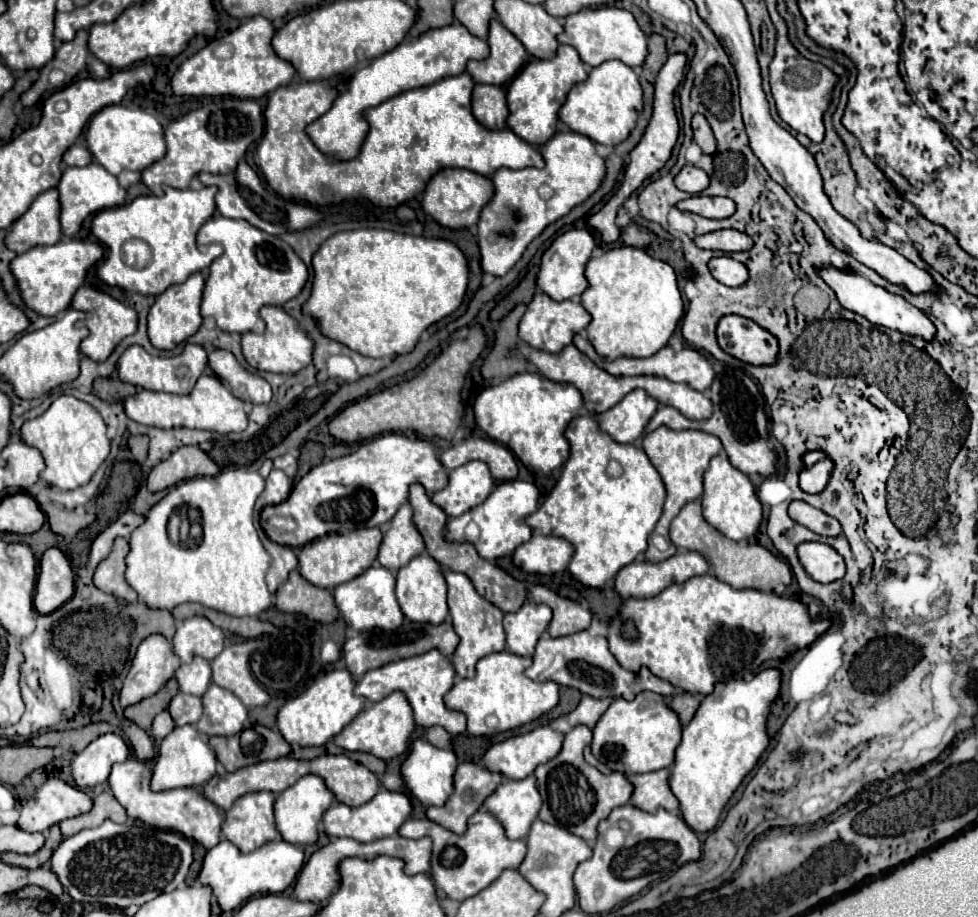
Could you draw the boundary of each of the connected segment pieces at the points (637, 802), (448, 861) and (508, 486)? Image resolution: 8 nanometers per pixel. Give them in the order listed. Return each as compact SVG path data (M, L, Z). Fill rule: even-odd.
M669 768L628 776L628 780L635 786L630 803L645 812L657 812L659 808L665 808L667 812L679 812L679 800L671 792L669 776Z
M479 810L469 818L469 826L465 834L453 834L447 828L427 820L427 818L409 818L401 828L399 834L403 838L423 838L429 836L433 840L433 858L431 858L431 874L435 886L443 890L453 900L467 900L489 884L493 884L499 874L507 868L519 868L525 858L525 842L523 840L509 840L505 836L503 824L487 810Z
M523 480L501 482L495 486L495 490L489 494L489 498L483 504L479 504L477 508L471 508L469 512L465 512L457 518L449 518L447 532L445 532L447 540L465 542L467 540L465 528L473 522L479 528L479 538L473 542L479 556L483 556L485 560L507 556L519 544L523 544L531 538L531 528L529 528L529 524L525 524L525 518L537 510L537 504L539 504L539 490L535 484L523 482Z

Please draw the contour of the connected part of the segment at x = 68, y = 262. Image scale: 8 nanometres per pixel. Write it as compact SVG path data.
M61 240L53 246L35 246L25 254L19 254L11 262L11 270L21 288L23 300L29 308L41 316L57 316L71 308L77 288L83 284L87 272L103 258L103 246L89 240Z

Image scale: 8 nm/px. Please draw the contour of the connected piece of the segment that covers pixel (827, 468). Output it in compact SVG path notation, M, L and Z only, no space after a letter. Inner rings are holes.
M807 452L805 468L799 474L799 486L807 494L819 494L829 484L829 476L833 472L833 460L825 456L825 452Z

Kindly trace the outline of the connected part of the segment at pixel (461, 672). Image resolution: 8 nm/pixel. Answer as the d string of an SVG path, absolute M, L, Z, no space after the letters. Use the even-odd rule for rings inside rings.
M443 568L443 574L445 574L445 580L447 580L447 588L449 588L449 614L451 614L451 620L453 620L453 628L461 638L461 642L459 642L455 654L453 654L453 666L455 666L457 676L473 678L475 676L475 664L483 656L505 650L505 630L503 630L503 624L501 624L503 612L497 606L493 606L491 602L487 602L483 596L477 594L469 576L447 570L447 568ZM453 606L455 606L455 616L453 616ZM485 614L493 616L491 626L485 624Z

